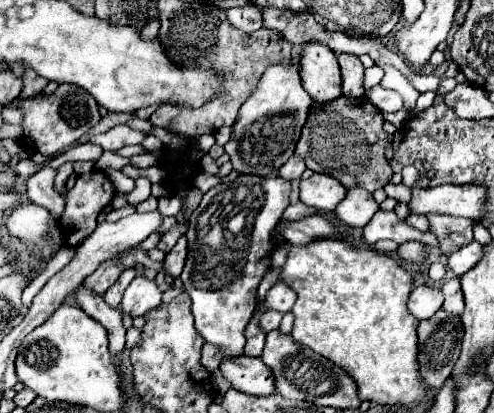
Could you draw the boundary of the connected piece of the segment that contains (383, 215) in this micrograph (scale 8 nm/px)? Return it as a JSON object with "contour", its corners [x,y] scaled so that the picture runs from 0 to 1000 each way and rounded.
{"contour":[[[765,511],[753,525],[753,540],[737,554],[737,579],[745,588],[761,588],[769,579],[794,579],[806,593],[822,588],[826,579],[854,579],[858,593],[887,593],[887,574],[879,564],[850,564],[846,554],[830,550],[822,535],[806,530],[798,511]]]}

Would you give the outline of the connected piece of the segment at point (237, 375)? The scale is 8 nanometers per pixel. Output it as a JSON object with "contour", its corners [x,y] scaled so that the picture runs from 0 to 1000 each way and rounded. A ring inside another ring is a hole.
{"contour":[[[498,864],[486,869],[453,869],[445,879],[449,908],[470,927],[474,942],[502,956],[555,956],[555,908],[530,869]]]}

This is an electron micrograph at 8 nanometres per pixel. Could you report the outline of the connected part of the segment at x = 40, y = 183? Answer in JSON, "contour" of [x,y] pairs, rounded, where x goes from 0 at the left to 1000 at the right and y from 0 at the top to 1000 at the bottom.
{"contour":[[[89,404],[77,419],[69,419],[57,433],[57,482],[73,496],[97,501],[101,521],[113,530],[113,540],[121,540],[121,525],[130,516],[130,482],[105,453],[109,429],[113,429],[113,409],[105,404]]]}

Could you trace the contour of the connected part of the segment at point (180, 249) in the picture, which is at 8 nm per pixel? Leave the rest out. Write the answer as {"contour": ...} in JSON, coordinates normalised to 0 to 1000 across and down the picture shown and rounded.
{"contour":[[[368,569],[360,579],[360,588],[352,593],[352,603],[336,617],[332,627],[332,651],[336,651],[336,666],[344,671],[360,671],[368,661],[368,646],[372,646],[372,632],[377,632],[377,574]]]}

